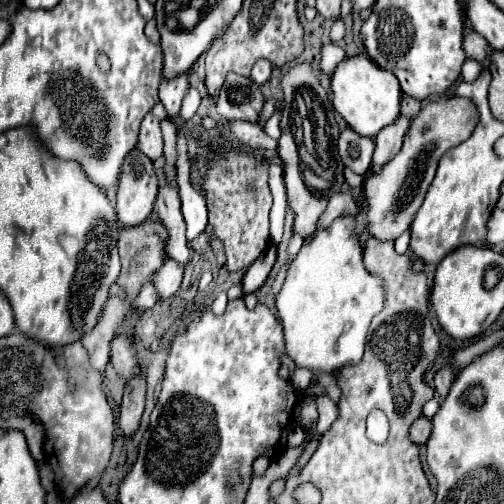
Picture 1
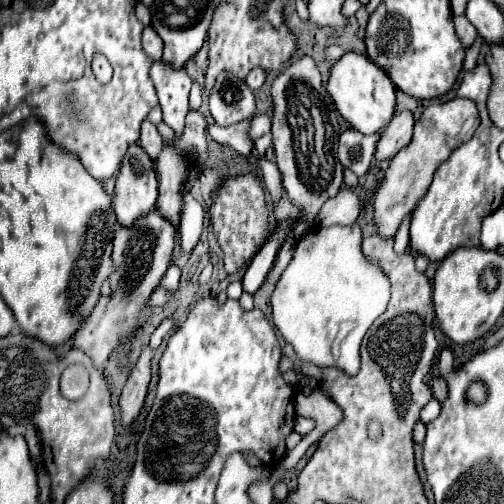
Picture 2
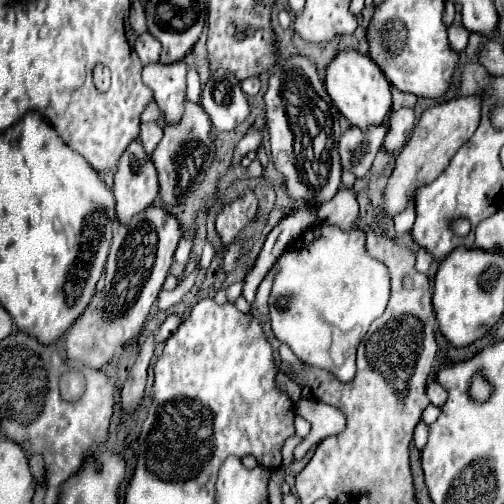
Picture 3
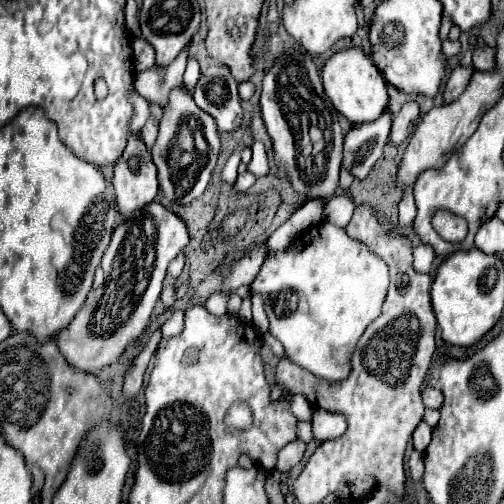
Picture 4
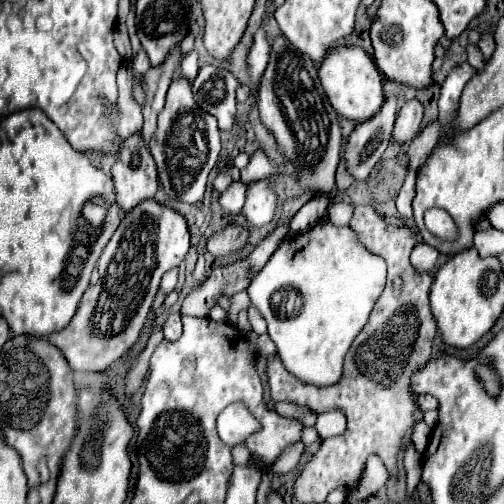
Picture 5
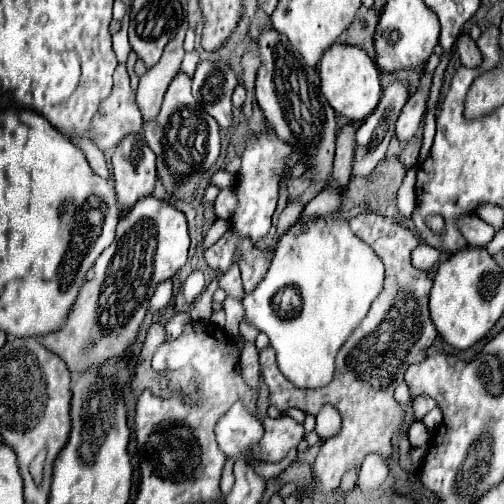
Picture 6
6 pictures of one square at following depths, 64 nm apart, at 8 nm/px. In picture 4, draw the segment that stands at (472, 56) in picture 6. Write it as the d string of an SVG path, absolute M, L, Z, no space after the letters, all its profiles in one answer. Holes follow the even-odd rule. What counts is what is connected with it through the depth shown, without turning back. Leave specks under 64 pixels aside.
M482 44L482 46L476 46L476 52L474 52L474 68L476 70L492 70L495 68L495 47L486 46L486 44Z

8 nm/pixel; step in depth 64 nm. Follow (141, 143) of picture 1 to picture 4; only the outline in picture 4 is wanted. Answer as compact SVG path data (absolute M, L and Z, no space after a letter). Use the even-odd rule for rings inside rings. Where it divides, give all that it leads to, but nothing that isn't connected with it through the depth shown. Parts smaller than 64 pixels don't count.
M150 116L150 118L146 120L146 124L144 124L144 128L140 130L140 138L144 140L144 144L146 144L148 148L152 148L156 136L158 136L158 122Z

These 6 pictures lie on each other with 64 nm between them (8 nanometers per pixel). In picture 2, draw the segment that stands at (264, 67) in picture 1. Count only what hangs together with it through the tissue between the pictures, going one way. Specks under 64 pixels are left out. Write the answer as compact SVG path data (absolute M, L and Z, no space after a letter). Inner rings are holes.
M252 70L244 82L246 82L246 86L250 90L258 90L264 84L264 78L266 78L266 72L264 70Z

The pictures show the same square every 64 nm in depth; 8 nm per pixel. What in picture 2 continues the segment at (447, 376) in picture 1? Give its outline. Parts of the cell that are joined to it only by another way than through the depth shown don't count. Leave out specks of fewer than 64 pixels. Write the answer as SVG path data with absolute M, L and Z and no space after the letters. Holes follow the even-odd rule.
M434 378L432 380L432 394L434 394L434 400L438 400L440 404L446 400L448 386L446 386L446 382L442 378Z

